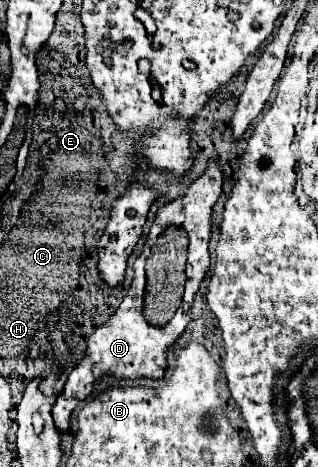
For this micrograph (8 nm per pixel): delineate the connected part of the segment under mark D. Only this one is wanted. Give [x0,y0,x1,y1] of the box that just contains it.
[53,287,189,432]

